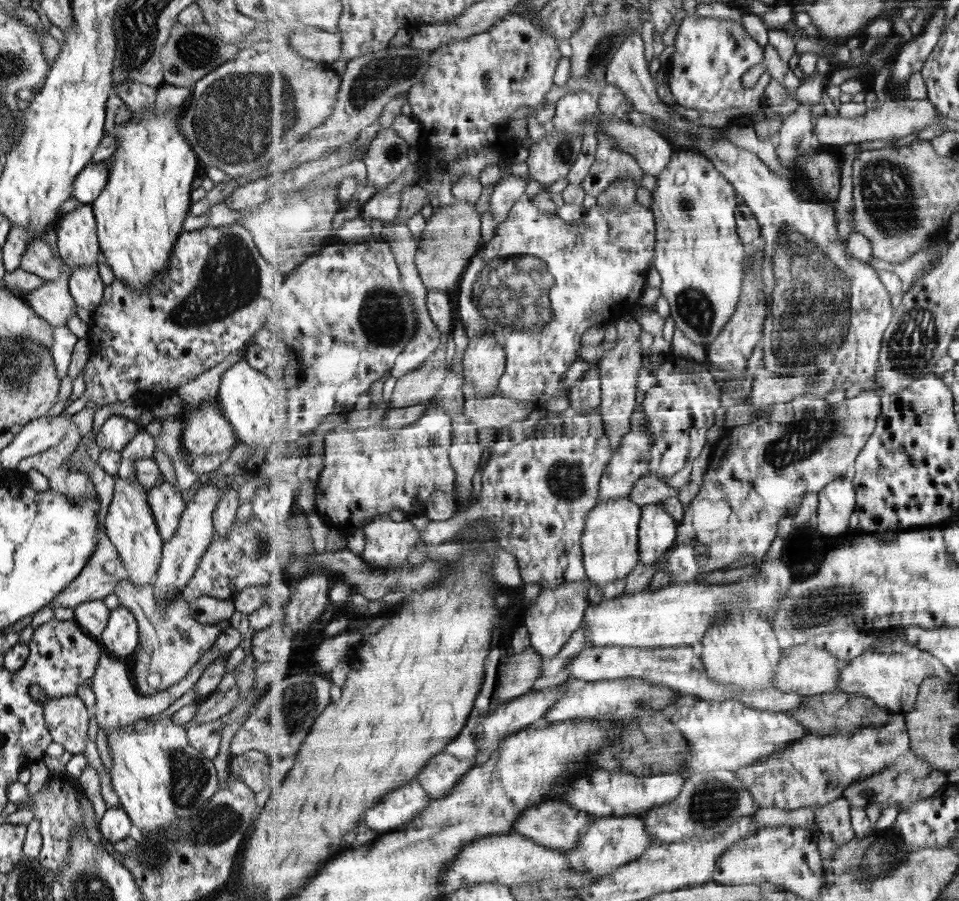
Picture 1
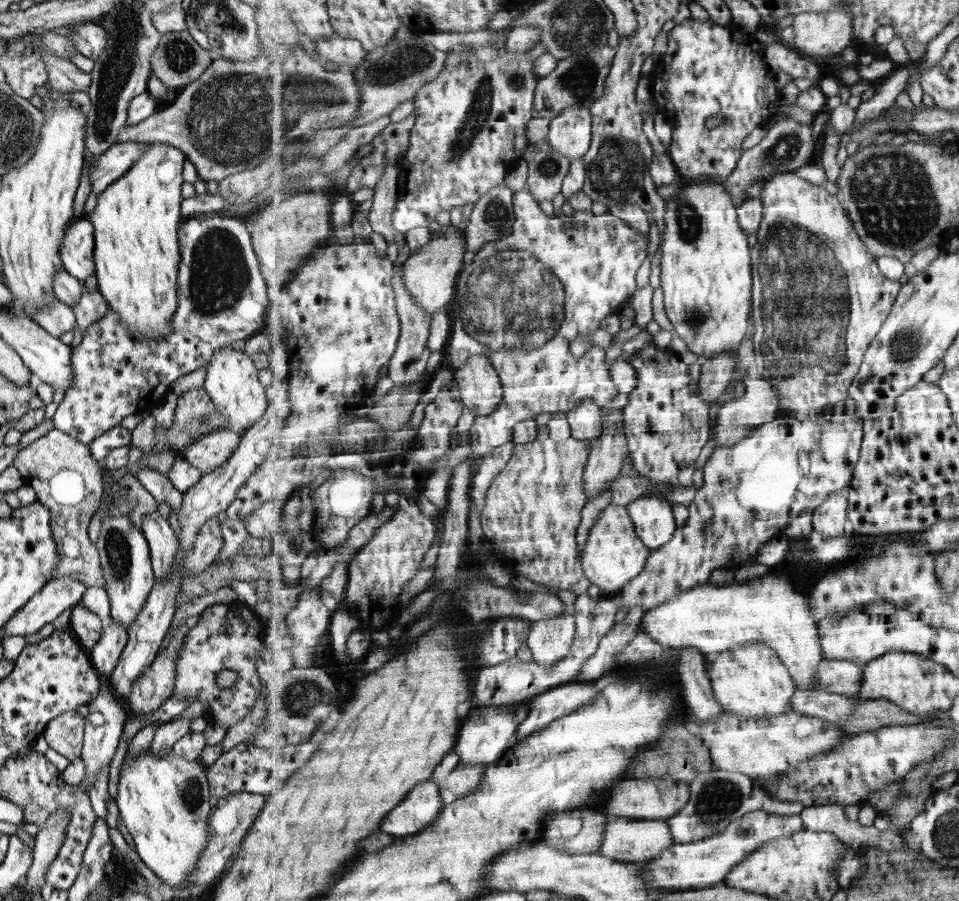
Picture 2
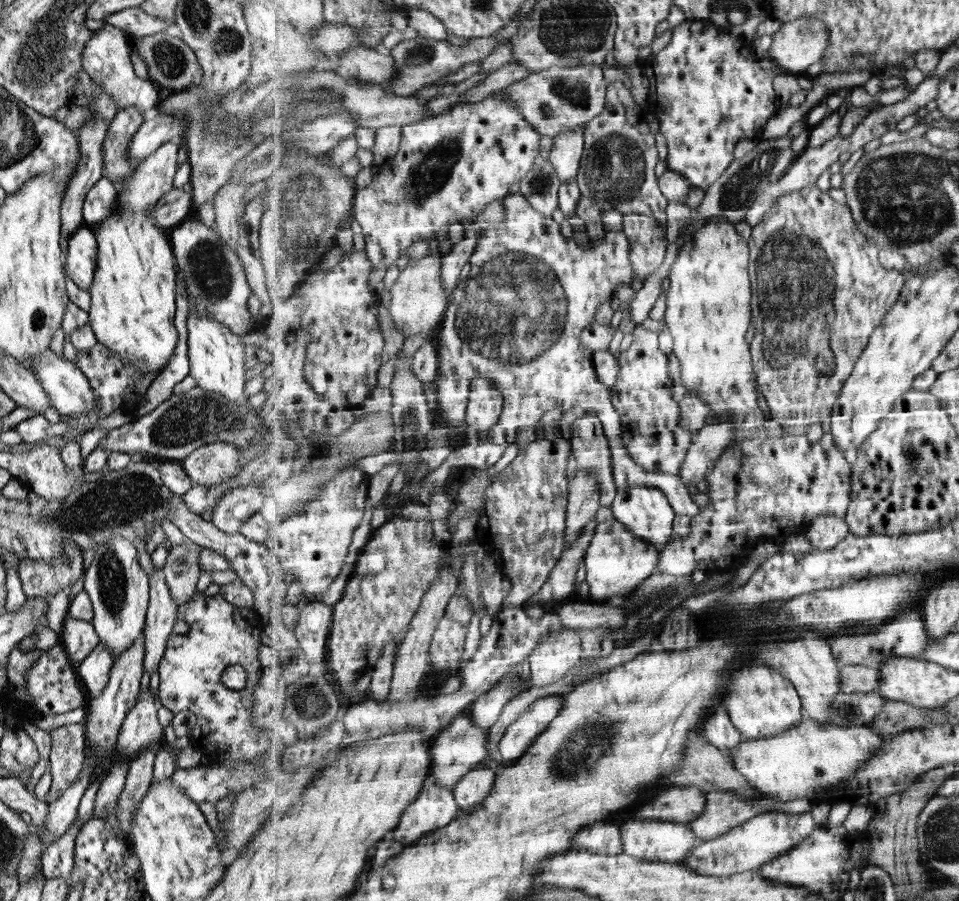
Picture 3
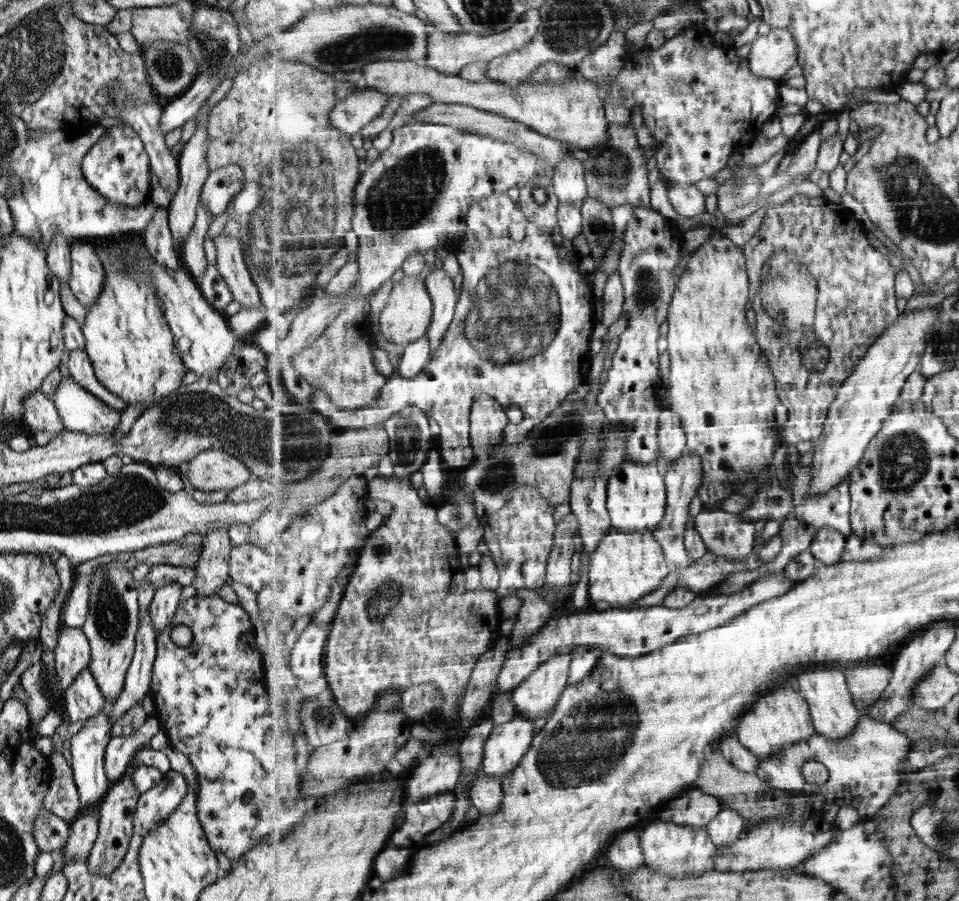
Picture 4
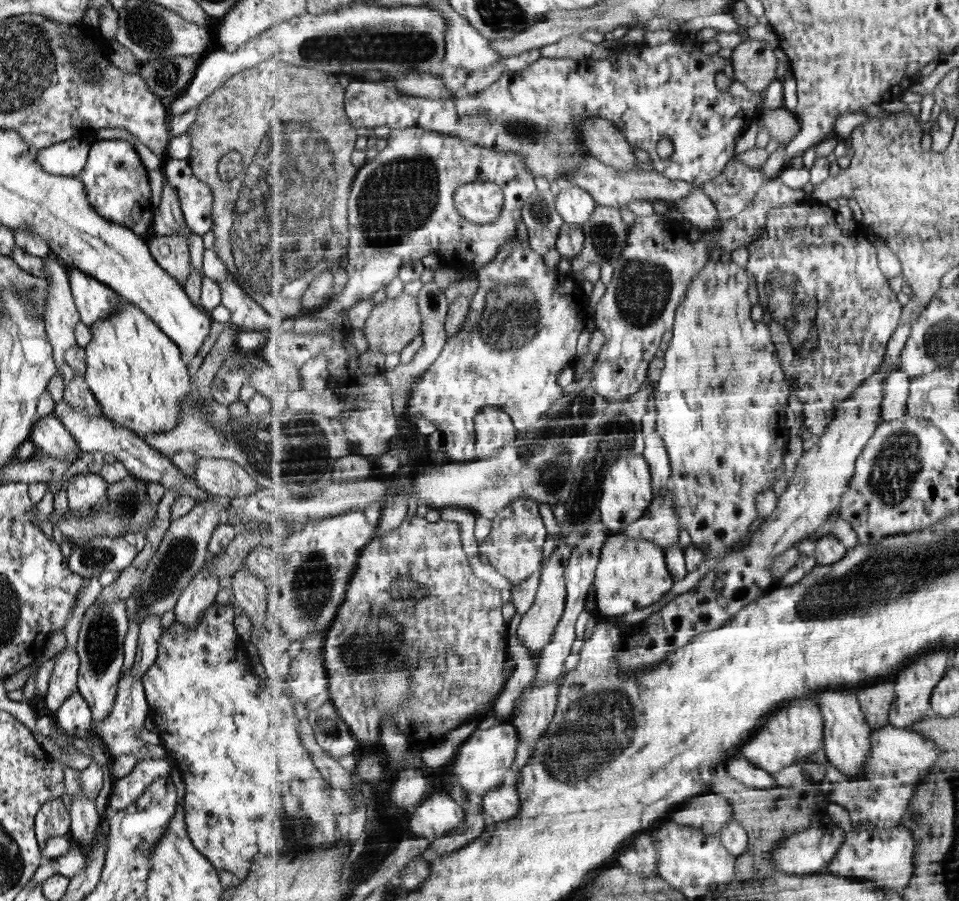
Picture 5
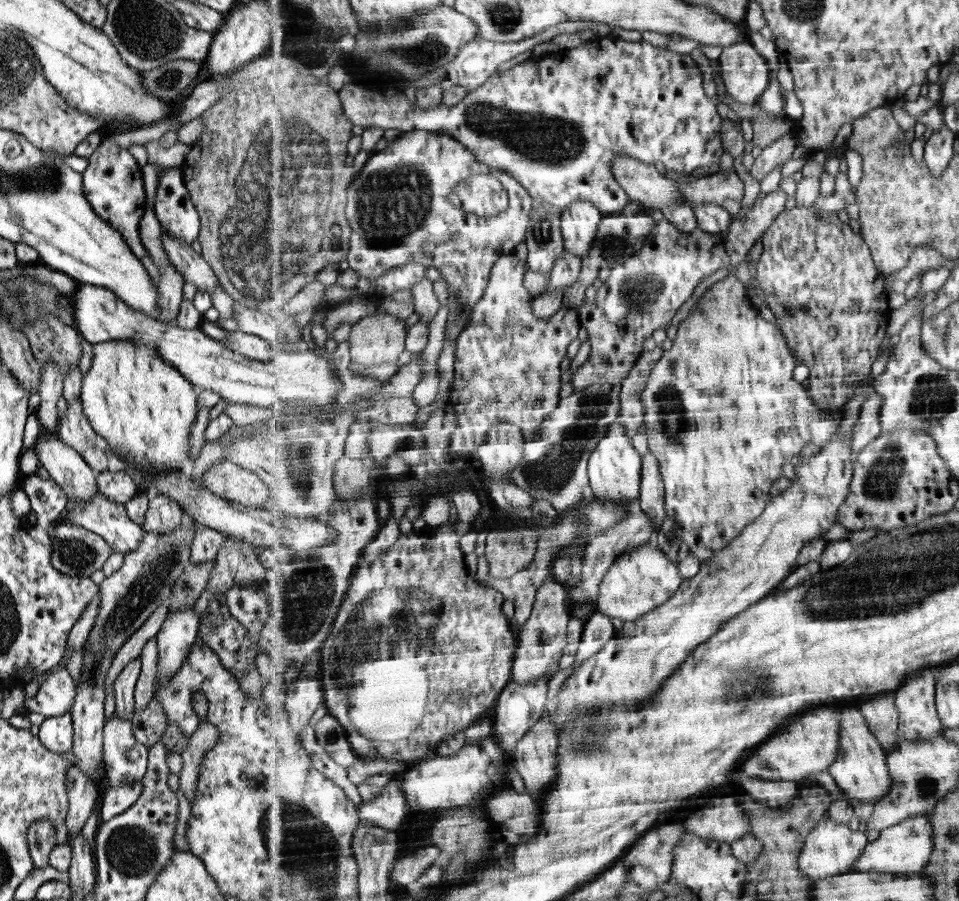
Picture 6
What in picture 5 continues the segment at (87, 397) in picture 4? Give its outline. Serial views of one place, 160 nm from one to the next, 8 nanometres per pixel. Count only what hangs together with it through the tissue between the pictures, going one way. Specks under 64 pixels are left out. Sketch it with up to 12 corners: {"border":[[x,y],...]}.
{"border":[[62,399],[52,413],[82,453],[111,454],[145,483],[213,496],[184,477],[170,457],[102,414]]}

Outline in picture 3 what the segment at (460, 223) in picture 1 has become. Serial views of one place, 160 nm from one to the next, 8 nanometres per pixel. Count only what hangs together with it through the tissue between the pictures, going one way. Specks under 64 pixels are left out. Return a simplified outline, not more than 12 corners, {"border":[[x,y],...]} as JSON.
{"border":[[443,254],[409,260],[391,287],[405,336],[439,329],[449,302]]}

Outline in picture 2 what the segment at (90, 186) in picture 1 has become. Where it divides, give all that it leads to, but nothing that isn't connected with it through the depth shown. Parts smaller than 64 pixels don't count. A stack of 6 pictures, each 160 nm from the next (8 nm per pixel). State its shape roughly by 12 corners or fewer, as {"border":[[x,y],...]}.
{"border":[[149,142],[113,143],[89,172],[90,195],[123,175]]}

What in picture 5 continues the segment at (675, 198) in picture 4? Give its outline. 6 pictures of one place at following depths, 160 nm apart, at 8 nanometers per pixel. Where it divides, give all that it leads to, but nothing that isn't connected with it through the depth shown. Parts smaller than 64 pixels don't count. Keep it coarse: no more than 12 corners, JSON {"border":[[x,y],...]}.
{"border":[[701,188],[676,204],[684,219],[705,233],[719,220]]}

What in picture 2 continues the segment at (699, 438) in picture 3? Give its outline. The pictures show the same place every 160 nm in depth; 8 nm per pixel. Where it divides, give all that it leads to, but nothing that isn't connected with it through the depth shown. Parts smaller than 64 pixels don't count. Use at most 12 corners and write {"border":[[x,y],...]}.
{"border":[[759,374],[719,409],[715,447],[733,446],[775,419],[780,398]]}

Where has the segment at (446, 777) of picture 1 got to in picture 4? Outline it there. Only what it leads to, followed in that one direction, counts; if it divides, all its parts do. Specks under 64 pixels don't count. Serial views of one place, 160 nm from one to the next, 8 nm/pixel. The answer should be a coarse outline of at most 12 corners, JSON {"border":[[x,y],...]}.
{"border":[[479,774],[472,803],[483,815],[502,810],[501,779]]}

